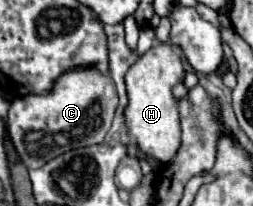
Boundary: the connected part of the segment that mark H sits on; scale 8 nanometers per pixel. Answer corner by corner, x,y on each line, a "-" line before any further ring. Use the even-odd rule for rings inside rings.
172,44
152,46
138,62
134,62
126,74
128,108
124,112
130,134
136,138
142,152
158,162
170,162
180,148
180,110
172,88
184,80
186,70
182,66
184,56

